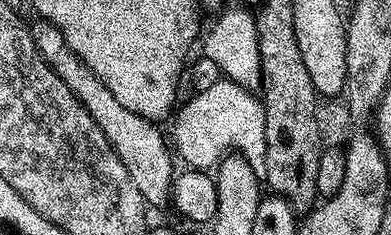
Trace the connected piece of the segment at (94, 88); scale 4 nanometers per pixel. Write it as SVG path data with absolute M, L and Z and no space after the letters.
M36 20L36 23L31 23L30 29L42 60L60 77L62 84L70 88L70 92L84 105L86 112L90 112L90 116L114 148L118 160L126 164L126 172L130 172L130 180L138 184L138 192L142 192L149 203L160 202L163 198L165 201L171 195L174 183L174 154L169 143L164 143L164 138L160 135L161 127L149 118L138 116L138 112L130 112L130 108L118 104L110 88L106 88L106 84L102 84L102 80L98 80L98 76L94 76L94 72L86 68L86 64L82 64L82 60L68 47L62 32L58 32L54 24Z

